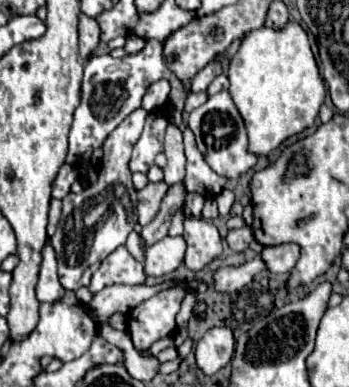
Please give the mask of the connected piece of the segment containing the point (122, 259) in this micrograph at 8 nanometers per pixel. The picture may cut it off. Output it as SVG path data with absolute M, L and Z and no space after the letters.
M122 245L104 263L94 271L92 281L90 281L90 293L98 293L106 285L116 285L116 283L126 283L126 285L140 285L146 281L144 267L140 261L136 261L128 249Z

